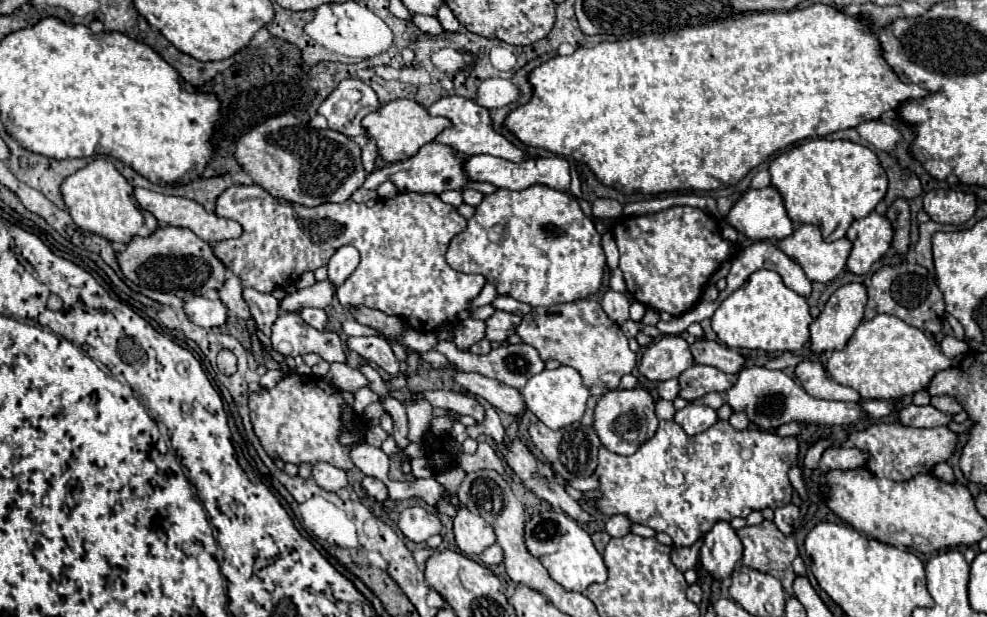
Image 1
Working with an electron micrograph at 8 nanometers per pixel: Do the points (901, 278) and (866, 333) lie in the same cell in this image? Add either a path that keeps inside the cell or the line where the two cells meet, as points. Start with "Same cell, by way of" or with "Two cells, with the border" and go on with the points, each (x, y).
Two cells, with the border (863, 321), (872, 320), (877, 314), (890, 314), (900, 318), (909, 326), (914, 326), (933, 337)

